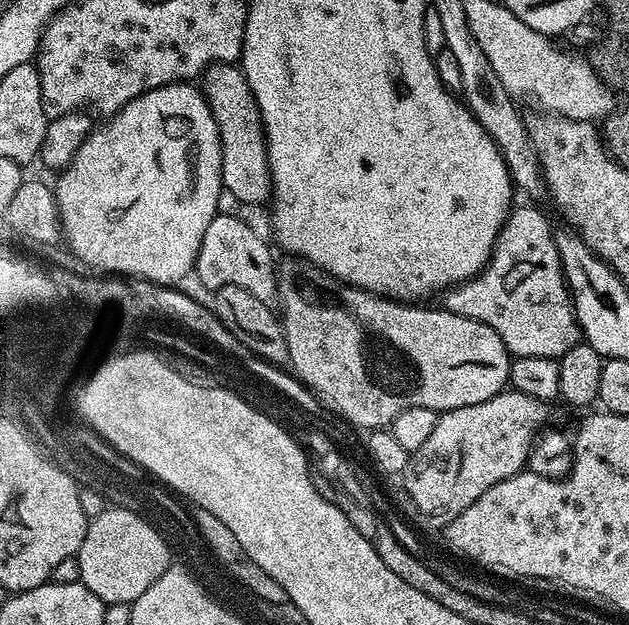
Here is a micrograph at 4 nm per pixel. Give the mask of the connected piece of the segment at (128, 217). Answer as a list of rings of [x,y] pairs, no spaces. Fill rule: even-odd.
[[[178,83],[164,85],[158,89],[147,91],[131,103],[127,103],[118,113],[108,118],[106,125],[101,125],[92,130],[85,142],[75,151],[75,159],[66,169],[60,170],[61,177],[55,184],[57,211],[60,217],[60,232],[70,241],[72,256],[81,262],[82,266],[94,265],[94,270],[105,275],[124,275],[129,279],[140,279],[144,282],[153,282],[155,286],[176,286],[179,281],[194,272],[197,264],[197,252],[203,243],[203,235],[207,231],[208,224],[219,213],[217,204],[223,198],[221,188],[221,168],[223,167],[223,155],[221,154],[221,140],[219,139],[219,127],[215,123],[215,115],[211,115],[211,107],[205,101],[204,92],[197,89],[193,83]]]

